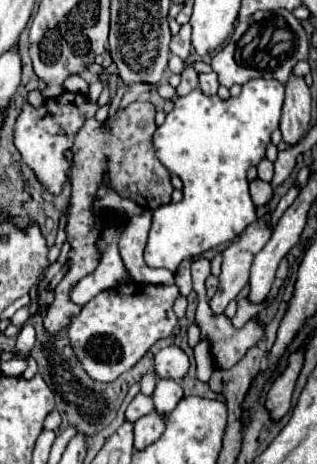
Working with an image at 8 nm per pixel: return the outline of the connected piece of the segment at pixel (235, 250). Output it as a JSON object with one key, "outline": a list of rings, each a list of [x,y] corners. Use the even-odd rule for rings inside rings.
{"outline":[[[269,216],[247,226],[247,230],[233,240],[223,252],[223,268],[219,274],[219,288],[209,300],[213,314],[223,314],[227,304],[249,284],[249,270],[255,254],[271,238],[271,228],[267,226]]]}

